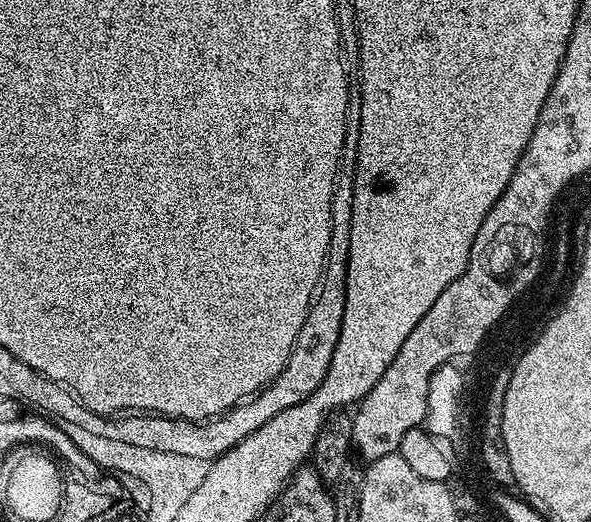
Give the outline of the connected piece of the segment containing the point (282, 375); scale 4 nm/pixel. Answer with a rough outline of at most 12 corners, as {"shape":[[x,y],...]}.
{"shape":[[331,250],[287,366],[212,425],[161,420],[139,448],[216,460],[305,401],[330,369],[348,250]]}

